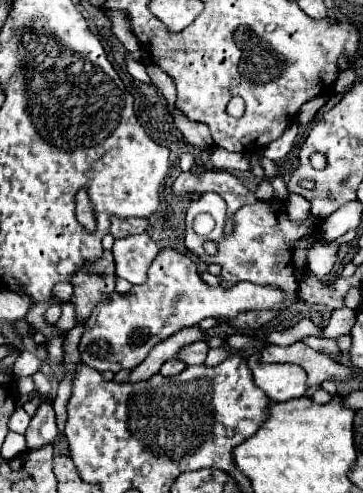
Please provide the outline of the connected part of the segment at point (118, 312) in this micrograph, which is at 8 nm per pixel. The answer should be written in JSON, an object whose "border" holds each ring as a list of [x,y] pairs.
{"border":[[[164,247],[148,269],[146,283],[132,287],[134,293],[112,293],[86,323],[86,333],[80,339],[78,351],[80,359],[104,373],[118,373],[122,369],[134,369],[140,365],[152,347],[162,339],[168,339],[184,327],[198,325],[206,317],[226,317],[234,319],[244,311],[278,309],[288,301],[286,291],[274,285],[254,285],[248,281],[238,281],[234,287],[210,287],[190,255],[184,255],[172,247]]]}

